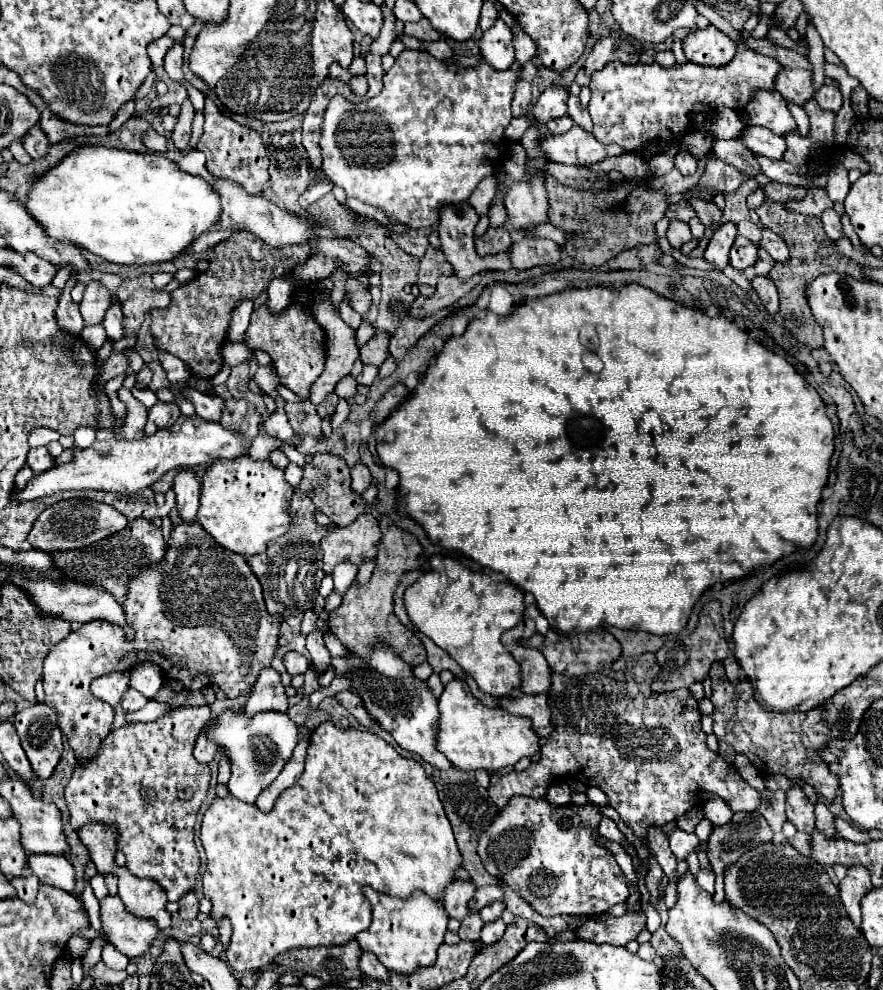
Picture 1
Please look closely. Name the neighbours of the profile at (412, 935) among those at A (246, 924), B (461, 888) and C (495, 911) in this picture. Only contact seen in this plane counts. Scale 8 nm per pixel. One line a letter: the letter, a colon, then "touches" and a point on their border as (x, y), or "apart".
A: touches (388, 895)
B: touches (444, 910)
C: apart

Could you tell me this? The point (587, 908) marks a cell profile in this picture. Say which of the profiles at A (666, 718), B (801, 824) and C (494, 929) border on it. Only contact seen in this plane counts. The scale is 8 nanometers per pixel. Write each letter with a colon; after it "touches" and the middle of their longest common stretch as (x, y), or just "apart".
A: touches (512, 796)
B: apart
C: apart

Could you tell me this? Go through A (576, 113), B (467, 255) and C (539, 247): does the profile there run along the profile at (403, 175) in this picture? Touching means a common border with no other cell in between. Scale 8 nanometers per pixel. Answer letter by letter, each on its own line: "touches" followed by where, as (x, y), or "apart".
A: apart
B: touches (457, 203)
C: apart

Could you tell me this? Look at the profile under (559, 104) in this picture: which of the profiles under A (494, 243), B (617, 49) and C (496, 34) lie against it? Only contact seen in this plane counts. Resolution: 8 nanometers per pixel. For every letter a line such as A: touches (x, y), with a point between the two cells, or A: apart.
A: apart
B: apart
C: apart

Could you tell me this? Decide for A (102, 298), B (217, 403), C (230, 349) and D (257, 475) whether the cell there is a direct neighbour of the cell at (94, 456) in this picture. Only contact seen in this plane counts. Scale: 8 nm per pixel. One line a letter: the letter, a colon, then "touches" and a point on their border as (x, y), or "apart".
A: apart
B: touches (207, 419)
C: apart
D: touches (227, 458)

